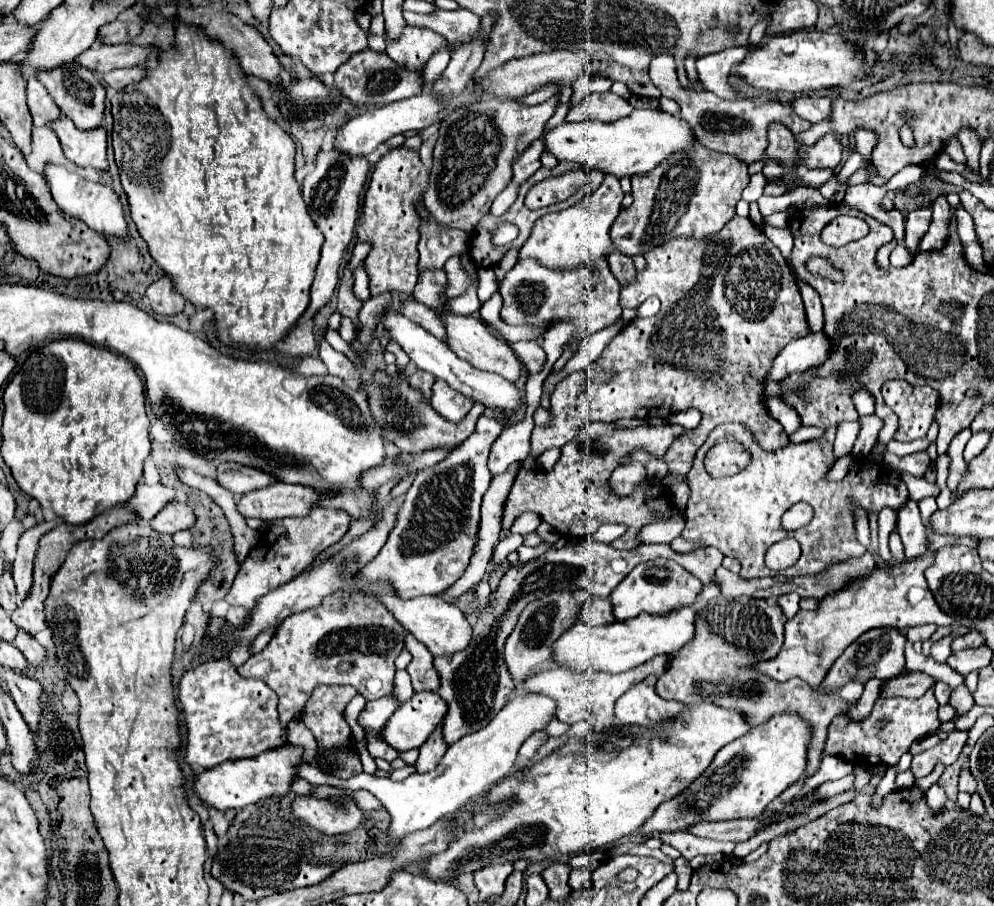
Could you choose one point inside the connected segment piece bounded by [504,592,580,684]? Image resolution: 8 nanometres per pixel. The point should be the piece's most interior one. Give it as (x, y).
(530, 644)

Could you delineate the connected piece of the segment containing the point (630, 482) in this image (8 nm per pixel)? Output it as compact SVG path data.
M626 464L626 466L618 466L612 472L608 484L616 496L624 496L624 492L634 492L644 478L646 478L644 464Z

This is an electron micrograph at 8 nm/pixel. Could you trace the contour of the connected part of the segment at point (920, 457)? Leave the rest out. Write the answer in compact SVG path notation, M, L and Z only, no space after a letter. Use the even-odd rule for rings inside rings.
M916 452L916 454L910 454L906 458L898 458L894 454L884 454L884 462L892 470L910 472L912 476L924 476L926 468L930 466L930 460L928 460L928 454L926 452Z

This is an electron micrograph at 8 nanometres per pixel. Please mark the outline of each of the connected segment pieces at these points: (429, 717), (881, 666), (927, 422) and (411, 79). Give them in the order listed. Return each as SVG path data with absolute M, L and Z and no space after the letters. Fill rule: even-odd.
M418 692L386 724L382 738L396 750L420 748L444 722L446 702L436 692Z
M872 628L872 630L864 632L832 664L830 672L824 678L824 688L826 690L838 690L842 684L846 684L850 680L868 682L874 676L882 678L882 680L890 680L890 678L900 676L906 668L904 646L906 646L906 634L898 628Z
M900 379L886 381L881 392L886 405L900 420L894 440L912 442L926 438L926 432L934 422L938 392L930 386L912 386Z
M366 48L362 52L356 52L356 56L352 56L336 70L334 88L356 106L386 106L422 92L422 76L410 76L410 72L406 72L406 68L398 68L390 56Z

